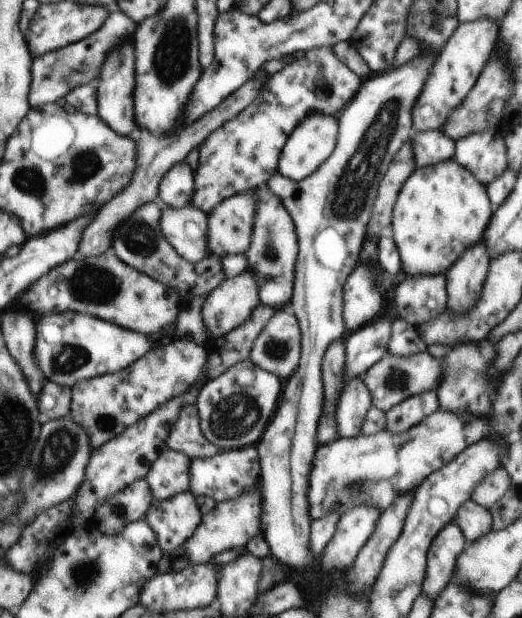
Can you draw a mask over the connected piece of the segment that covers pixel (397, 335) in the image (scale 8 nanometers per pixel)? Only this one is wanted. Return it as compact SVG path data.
M402 318L392 323L392 335L387 345L387 351L395 356L409 356L426 352L427 343L412 325L408 325Z

